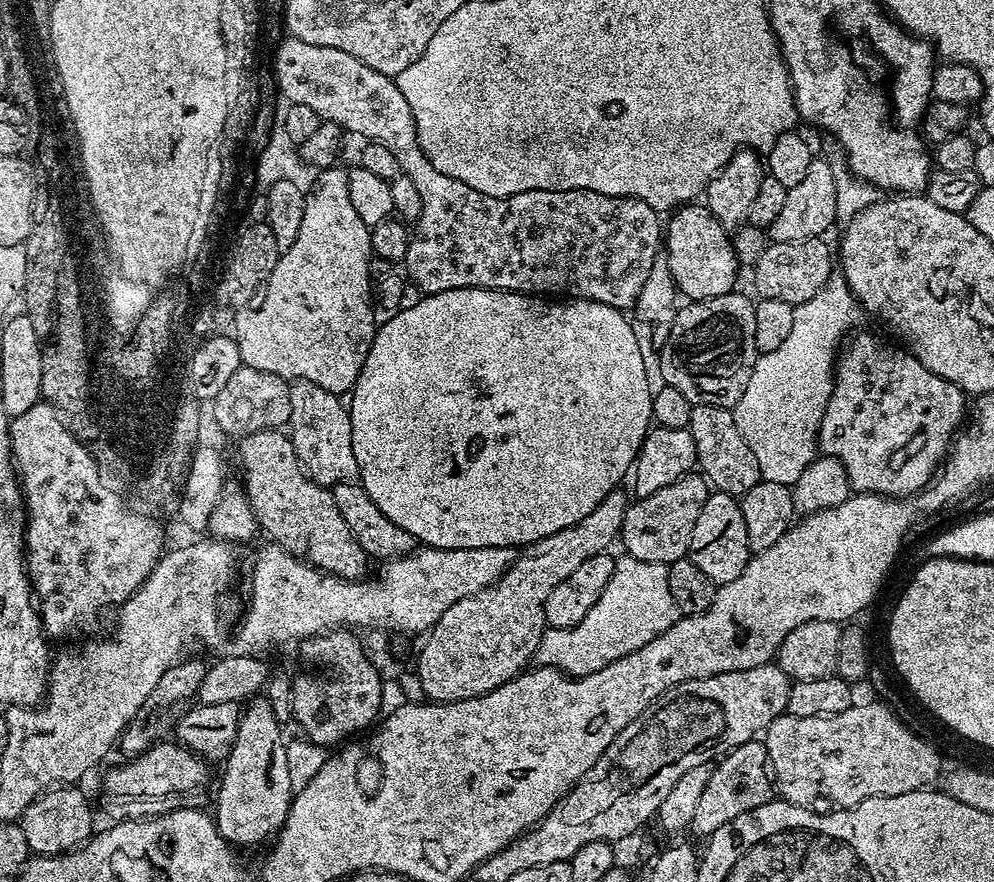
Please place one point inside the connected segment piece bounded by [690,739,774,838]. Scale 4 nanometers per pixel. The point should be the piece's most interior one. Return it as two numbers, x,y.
743,781

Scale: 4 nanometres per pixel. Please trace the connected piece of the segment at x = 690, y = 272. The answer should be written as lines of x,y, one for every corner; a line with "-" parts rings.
689,202
677,207
668,218
662,248
668,253
677,293
693,301
733,291
737,287
738,265
729,229
720,224
711,210
700,202

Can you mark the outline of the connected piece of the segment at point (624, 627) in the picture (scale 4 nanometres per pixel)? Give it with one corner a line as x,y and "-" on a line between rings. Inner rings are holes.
627,554
621,555
616,569
602,590
602,598
594,602
590,614
573,628
548,628
544,633
538,660
541,665
551,666
567,672
569,676
594,674
618,658
626,658
634,650
646,646
658,634
662,634
680,616
674,597
670,594
668,565
642,562

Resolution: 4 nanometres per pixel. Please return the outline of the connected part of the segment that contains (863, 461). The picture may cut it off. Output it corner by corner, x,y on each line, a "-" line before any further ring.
859,332
843,345
834,365
832,393
820,423
819,451
842,462
853,493
915,496
935,477
961,431
966,420
966,394
954,382
926,370
926,366
899,343
891,344
868,332

